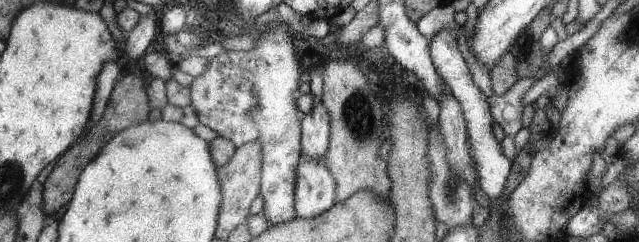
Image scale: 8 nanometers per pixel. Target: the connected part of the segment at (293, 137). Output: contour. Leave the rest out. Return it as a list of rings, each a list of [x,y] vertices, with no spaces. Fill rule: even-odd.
[[[279,20],[275,28],[262,33],[255,39],[255,49],[251,52],[226,51],[209,59],[207,69],[203,74],[193,78],[188,87],[190,106],[197,113],[198,122],[217,132],[232,142],[235,148],[248,143],[259,141],[261,151],[261,198],[264,205],[261,213],[273,225],[291,221],[295,217],[294,194],[296,188],[296,170],[299,164],[299,118],[295,100],[291,98],[297,88],[299,78],[299,58],[295,54],[291,35],[288,28]]]

